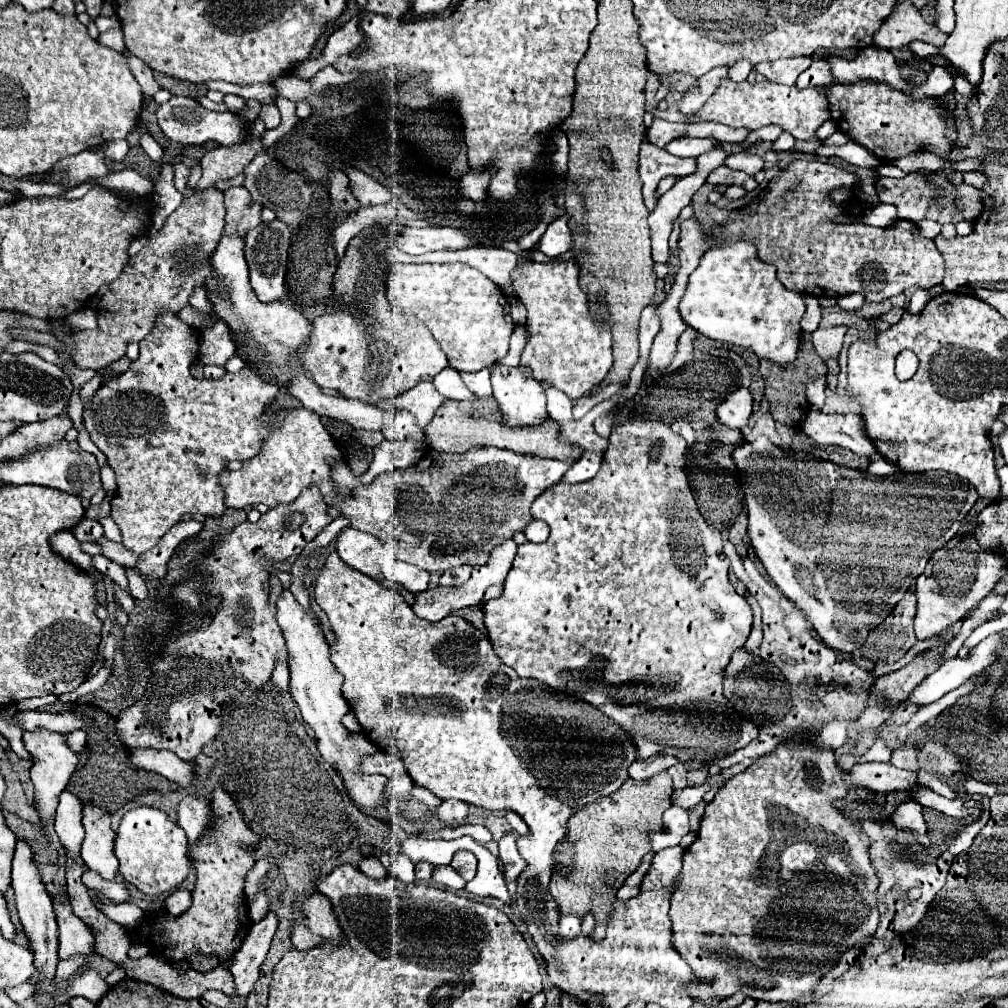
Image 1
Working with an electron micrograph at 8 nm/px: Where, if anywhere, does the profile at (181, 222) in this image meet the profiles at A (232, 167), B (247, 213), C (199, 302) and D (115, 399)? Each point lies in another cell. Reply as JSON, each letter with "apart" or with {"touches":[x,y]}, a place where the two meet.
{"A":{"touches":[205,189]},"B":{"touches":[222,224]},"C":{"touches":[193,289]},"D":{"touches":[153,322]}}

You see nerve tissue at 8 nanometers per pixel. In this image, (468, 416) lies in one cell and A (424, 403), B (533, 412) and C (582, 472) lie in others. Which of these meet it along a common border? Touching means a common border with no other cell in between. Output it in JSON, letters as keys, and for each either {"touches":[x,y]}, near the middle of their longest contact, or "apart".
{"A":{"touches":[434,415]},"B":{"touches":[510,425]},"C":{"touches":[578,459]}}

